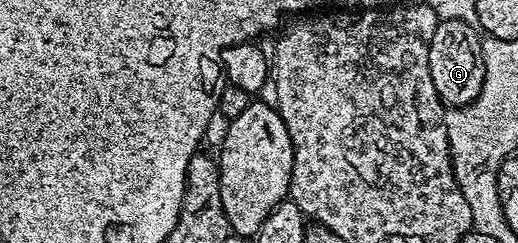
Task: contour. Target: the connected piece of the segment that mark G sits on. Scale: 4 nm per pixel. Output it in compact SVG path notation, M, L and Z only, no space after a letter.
M444 17L437 24L433 32L433 40L429 40L427 47L429 48L429 76L433 76L433 88L437 88L437 96L444 107L462 108L474 102L485 80L480 31L474 25L459 19Z

